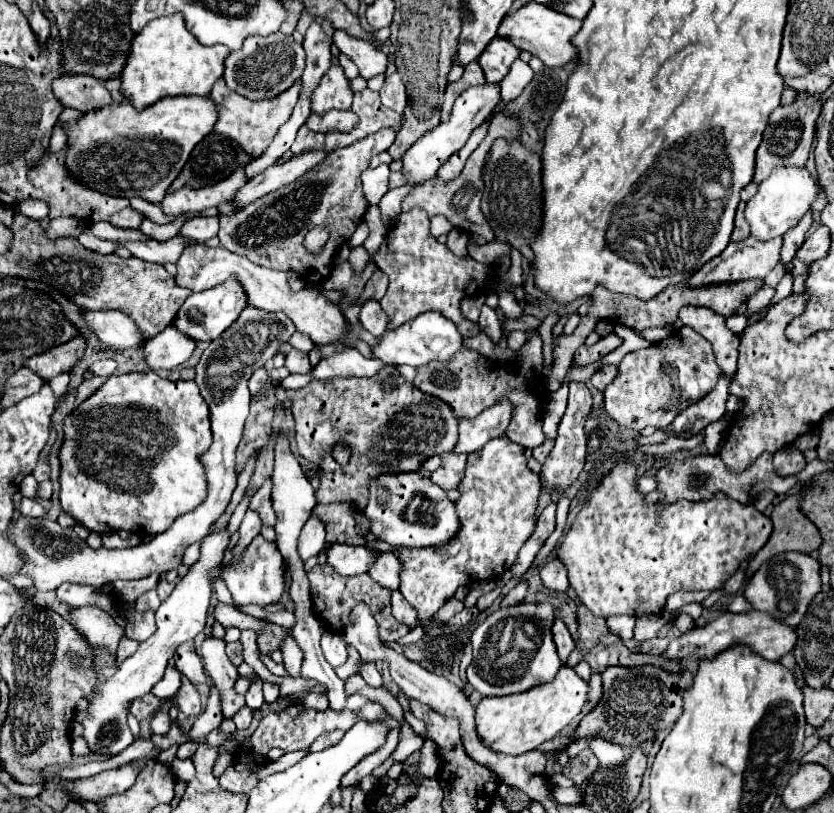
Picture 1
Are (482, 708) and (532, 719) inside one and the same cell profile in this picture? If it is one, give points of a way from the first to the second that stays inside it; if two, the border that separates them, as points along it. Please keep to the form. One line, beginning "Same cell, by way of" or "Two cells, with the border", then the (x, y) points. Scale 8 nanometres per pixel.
Same cell, by way of (517, 710)

